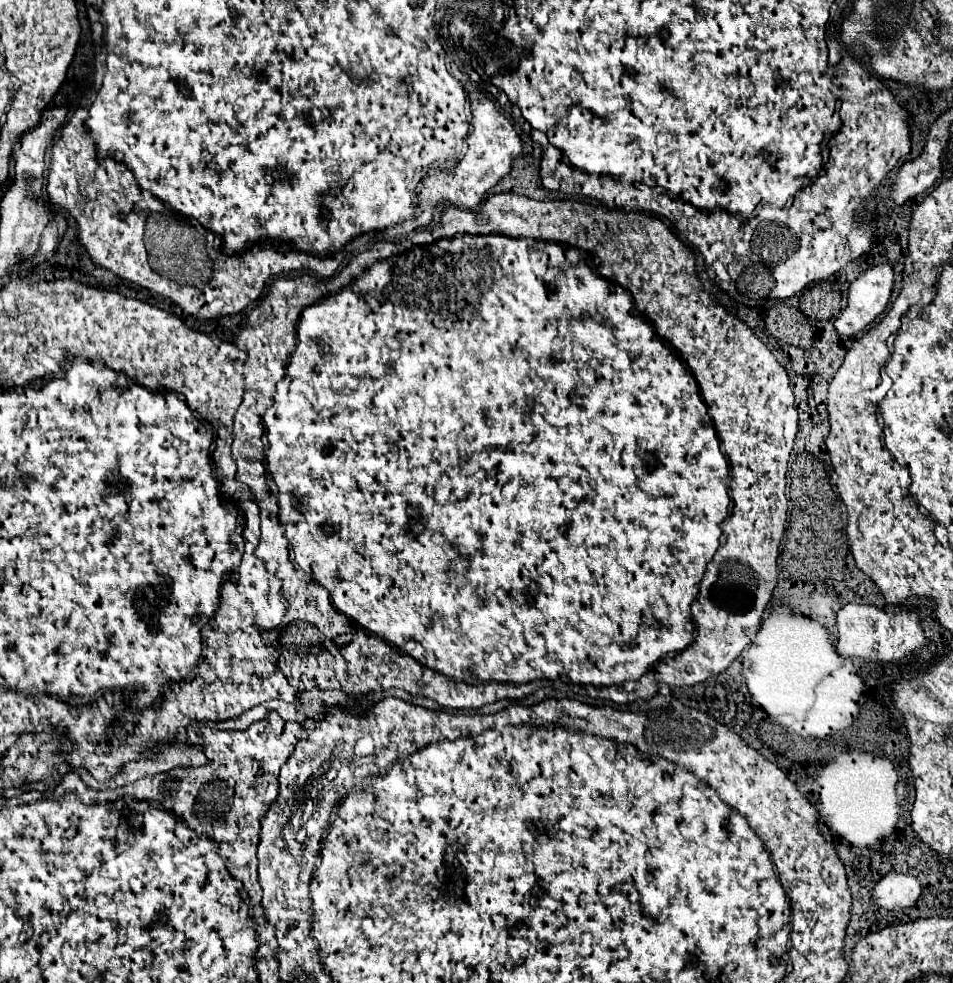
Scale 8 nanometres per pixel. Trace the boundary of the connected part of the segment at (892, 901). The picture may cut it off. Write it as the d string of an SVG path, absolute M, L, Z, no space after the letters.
M899 873L883 877L873 891L877 905L883 909L911 907L915 905L919 893L921 893L921 883L911 875L899 875Z

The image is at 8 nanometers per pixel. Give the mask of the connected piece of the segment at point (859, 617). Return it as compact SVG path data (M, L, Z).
M847 603L837 613L837 653L841 657L861 657L875 663L905 663L911 655L915 655L923 645L927 645L927 637L923 633L921 615L917 609L909 611L885 611L875 605L859 605Z

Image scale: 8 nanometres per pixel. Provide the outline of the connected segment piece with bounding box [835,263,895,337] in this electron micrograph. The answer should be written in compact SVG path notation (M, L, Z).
M889 263L863 271L849 287L847 307L835 321L837 333L855 337L863 327L873 323L887 307L893 283L895 273Z

